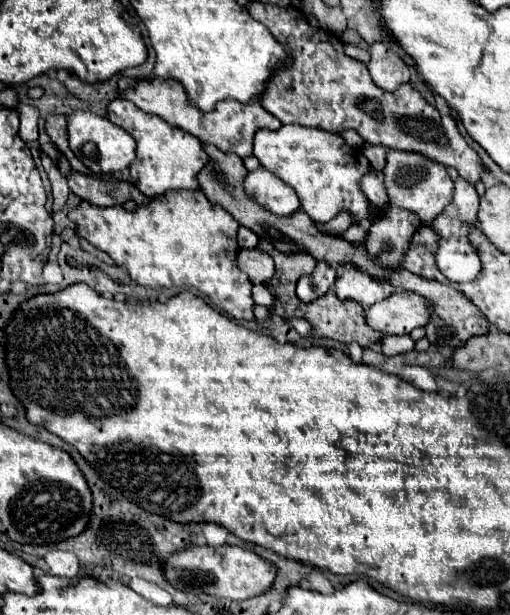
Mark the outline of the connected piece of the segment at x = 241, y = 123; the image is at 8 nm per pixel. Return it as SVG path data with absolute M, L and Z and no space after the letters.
M156 79L156 81L140 81L136 89L124 91L122 97L130 99L136 107L140 107L146 113L158 115L164 121L168 121L170 125L198 137L204 143L216 145L220 151L232 151L236 155L240 155L242 159L252 155L252 141L254 141L254 133L258 129L280 129L280 121L268 113L260 101L250 101L250 103L240 103L234 99L226 99L220 101L214 111L202 111L198 107L194 107L184 91L184 87L174 81L174 79Z

